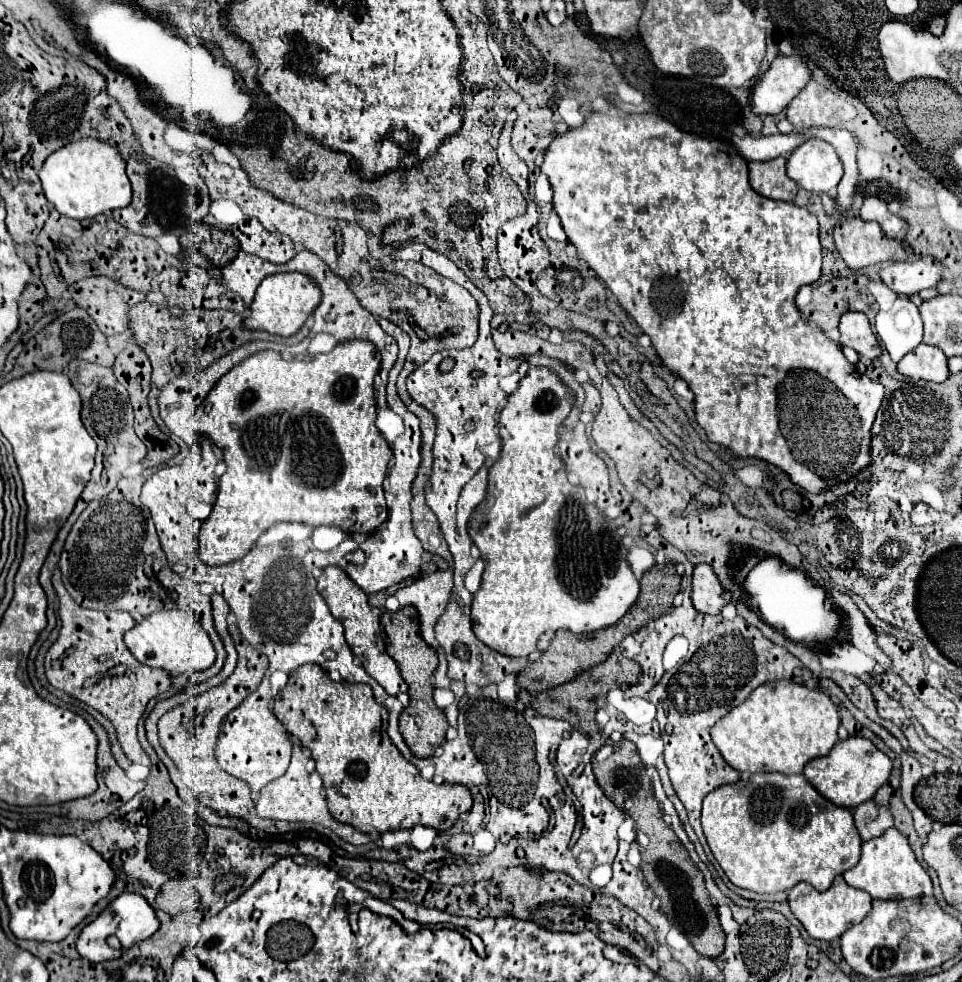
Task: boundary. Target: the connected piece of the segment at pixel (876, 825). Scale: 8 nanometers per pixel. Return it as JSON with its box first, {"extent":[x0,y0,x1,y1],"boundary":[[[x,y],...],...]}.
{"extent":[853,800,893,842],"boundary":[[[867,800],[861,806],[857,806],[853,816],[855,816],[855,826],[863,842],[881,836],[885,830],[893,826],[891,812],[885,806],[875,804],[873,800]]]}

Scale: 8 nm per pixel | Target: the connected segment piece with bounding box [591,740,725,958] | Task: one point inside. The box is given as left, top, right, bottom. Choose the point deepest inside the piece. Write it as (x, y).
(667, 869)

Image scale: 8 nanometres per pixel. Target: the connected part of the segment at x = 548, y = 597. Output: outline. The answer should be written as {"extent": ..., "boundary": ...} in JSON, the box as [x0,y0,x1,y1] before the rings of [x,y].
{"extent":[469,366,639,656],"boundary":[[[531,366],[529,372],[525,374],[525,378],[519,382],[519,388],[507,398],[507,404],[501,408],[501,416],[499,416],[499,436],[501,436],[501,454],[499,460],[489,468],[489,486],[487,486],[487,496],[485,500],[475,508],[471,522],[469,522],[469,536],[471,540],[477,544],[477,548],[481,550],[481,558],[485,562],[485,570],[483,570],[483,578],[481,578],[481,588],[473,594],[473,604],[471,604],[471,620],[473,620],[473,632],[475,636],[489,646],[491,650],[505,654],[505,656],[529,656],[541,634],[545,634],[547,630],[571,630],[575,634],[581,632],[597,632],[601,628],[607,628],[611,624],[615,624],[619,618],[623,618],[627,614],[627,610],[633,606],[633,602],[637,600],[639,594],[639,580],[635,578],[635,574],[631,572],[625,556],[627,550],[621,544],[621,538],[617,534],[613,534],[613,526],[611,522],[585,498],[585,492],[581,490],[581,486],[575,486],[567,480],[567,470],[565,464],[561,462],[561,458],[557,458],[555,446],[557,446],[557,430],[563,424],[563,420],[569,414],[569,406],[573,404],[573,396],[569,394],[569,390],[559,384],[557,376],[551,374],[551,370],[547,368],[537,368]]]}

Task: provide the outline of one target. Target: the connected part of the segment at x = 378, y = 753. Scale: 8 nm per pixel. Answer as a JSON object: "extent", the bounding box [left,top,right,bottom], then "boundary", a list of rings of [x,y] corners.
{"extent":[275,664,473,834],"boundary":[[[305,664],[297,668],[293,676],[289,676],[285,688],[275,696],[275,716],[291,736],[309,748],[311,758],[315,760],[315,770],[323,780],[329,812],[337,822],[349,824],[365,834],[371,834],[371,830],[383,834],[389,830],[413,828],[417,824],[443,832],[455,824],[459,814],[469,812],[473,806],[471,794],[465,786],[439,786],[431,780],[425,780],[417,766],[405,762],[405,758],[397,754],[397,748],[389,742],[389,738],[385,738],[387,710],[375,702],[369,684],[333,682],[321,666]]]}

